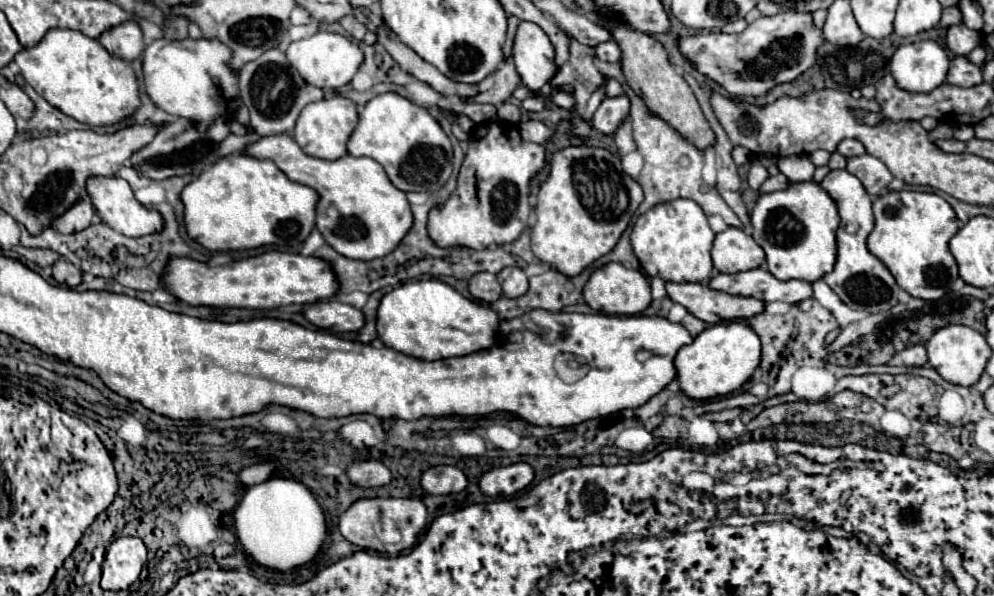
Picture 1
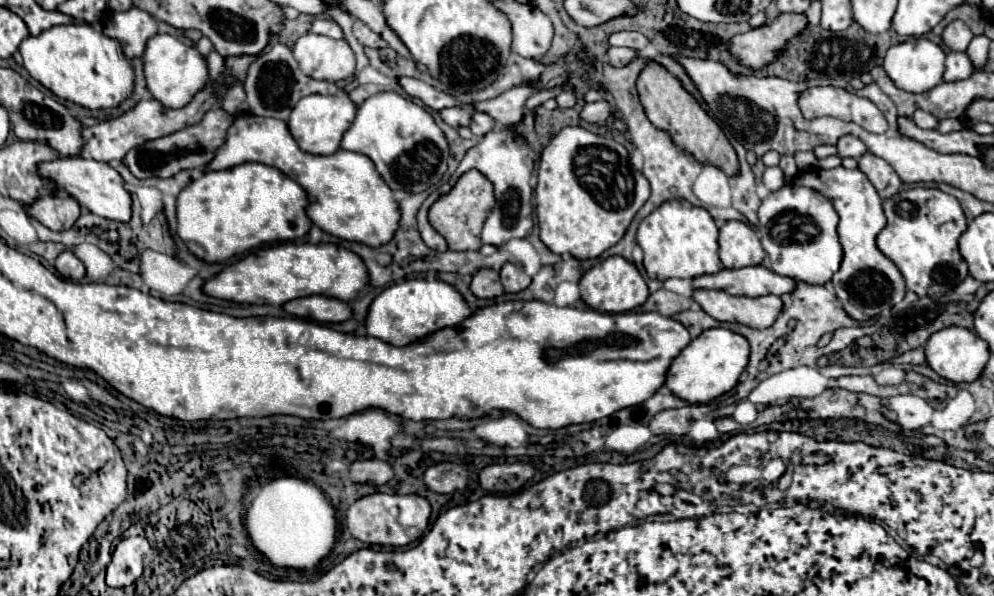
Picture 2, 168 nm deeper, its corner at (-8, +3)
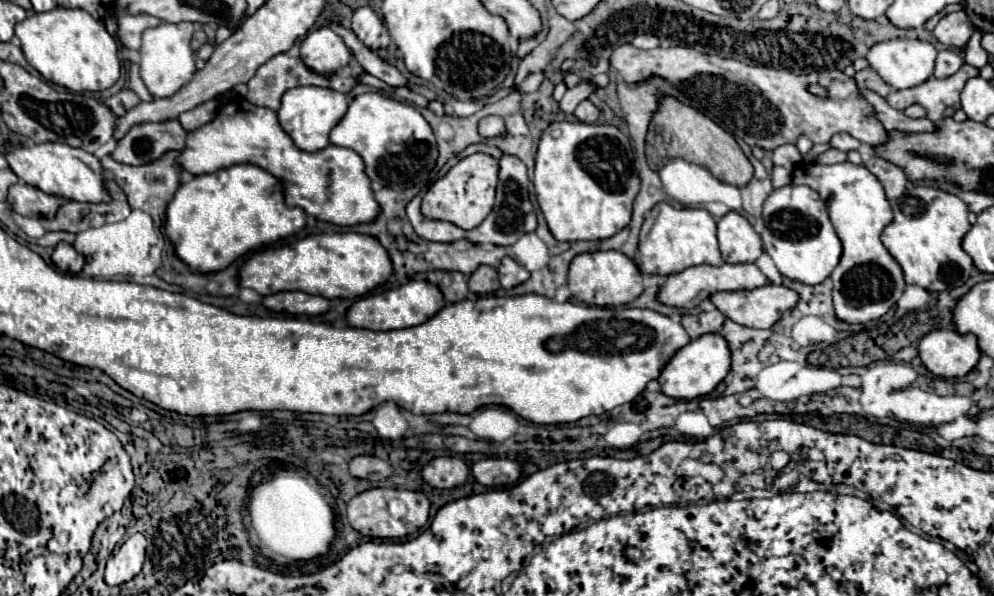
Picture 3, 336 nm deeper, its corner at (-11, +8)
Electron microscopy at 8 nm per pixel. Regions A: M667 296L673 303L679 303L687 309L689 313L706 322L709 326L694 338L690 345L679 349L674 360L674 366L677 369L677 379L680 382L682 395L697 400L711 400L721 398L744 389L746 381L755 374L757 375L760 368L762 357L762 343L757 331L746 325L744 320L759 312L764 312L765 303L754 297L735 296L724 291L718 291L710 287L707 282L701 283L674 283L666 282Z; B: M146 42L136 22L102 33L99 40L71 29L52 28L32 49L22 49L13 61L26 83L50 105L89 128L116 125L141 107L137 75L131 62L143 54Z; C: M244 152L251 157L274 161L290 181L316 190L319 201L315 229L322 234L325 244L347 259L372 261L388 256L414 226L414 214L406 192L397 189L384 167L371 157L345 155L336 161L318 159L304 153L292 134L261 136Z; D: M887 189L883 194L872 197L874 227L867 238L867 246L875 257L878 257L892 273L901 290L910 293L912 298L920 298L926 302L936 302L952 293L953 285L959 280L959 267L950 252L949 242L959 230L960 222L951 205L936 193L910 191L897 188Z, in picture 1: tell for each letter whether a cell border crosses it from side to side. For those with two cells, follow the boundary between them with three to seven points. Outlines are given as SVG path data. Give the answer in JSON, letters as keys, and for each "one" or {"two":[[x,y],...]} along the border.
{"A":{"two":[[743,321],[738,319],[723,320],[709,326]]},"B":{"two":[[99,40],[109,52],[130,62]]},"C":"one","D":"one"}

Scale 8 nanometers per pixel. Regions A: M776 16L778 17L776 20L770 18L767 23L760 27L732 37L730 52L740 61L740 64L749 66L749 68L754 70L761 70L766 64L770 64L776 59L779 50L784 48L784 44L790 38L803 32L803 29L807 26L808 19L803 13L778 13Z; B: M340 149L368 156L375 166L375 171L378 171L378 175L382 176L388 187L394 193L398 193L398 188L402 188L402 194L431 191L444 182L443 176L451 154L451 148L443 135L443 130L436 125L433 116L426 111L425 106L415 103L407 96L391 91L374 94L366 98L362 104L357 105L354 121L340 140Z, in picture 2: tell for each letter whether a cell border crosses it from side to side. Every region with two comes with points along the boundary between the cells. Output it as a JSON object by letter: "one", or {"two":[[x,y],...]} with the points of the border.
{"A":"one","B":"one"}

